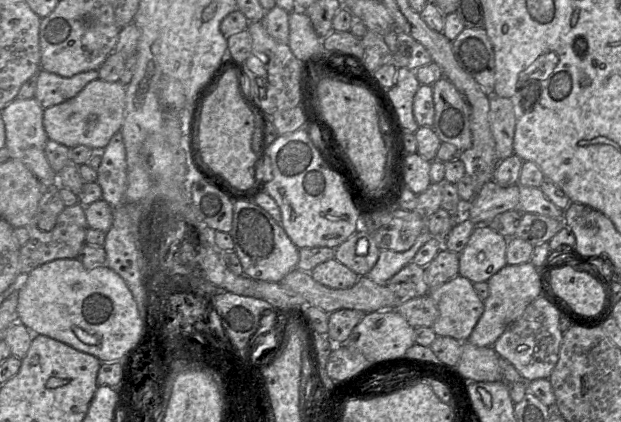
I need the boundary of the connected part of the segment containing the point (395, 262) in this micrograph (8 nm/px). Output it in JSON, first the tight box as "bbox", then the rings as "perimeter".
{"bbox":[365,230,434,285],"perimeter":[[[425,230],[407,251],[381,250],[375,266],[365,276],[379,285],[386,285],[390,278],[413,260],[417,251],[432,237],[434,236]]]}

